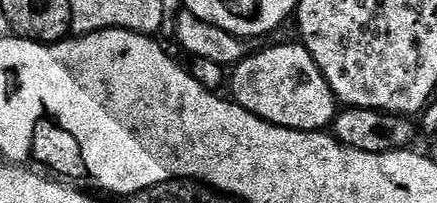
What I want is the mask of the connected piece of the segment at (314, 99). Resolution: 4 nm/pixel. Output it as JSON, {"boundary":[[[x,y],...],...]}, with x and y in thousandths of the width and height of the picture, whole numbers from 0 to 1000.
{"boundary":[[[689,217],[675,227],[618,227],[611,246],[574,261],[570,286],[533,330],[526,424],[535,438],[533,498],[577,552],[595,591],[618,601],[627,621],[648,621],[661,640],[696,640],[703,650],[737,650],[762,606],[778,522],[769,498],[751,394],[732,355],[723,296]]]}

